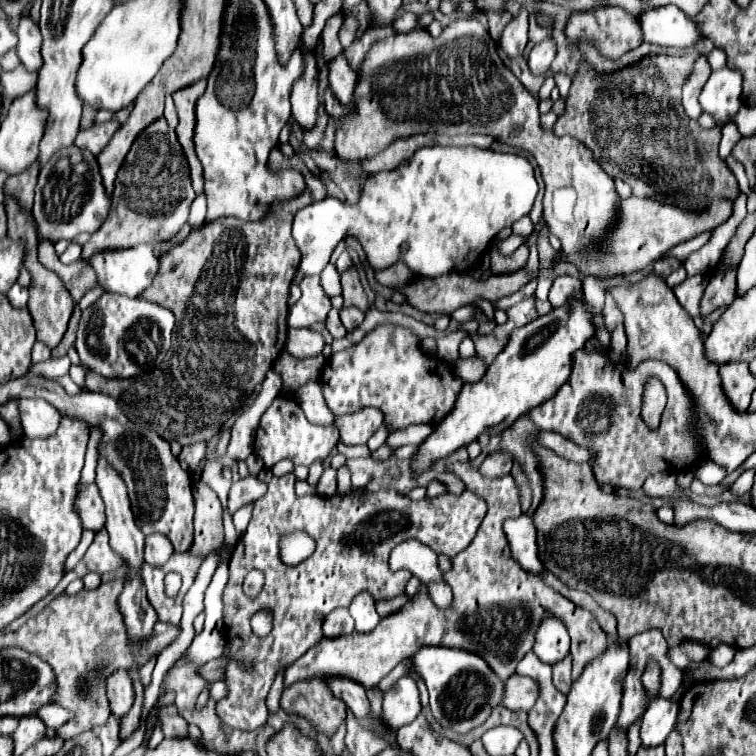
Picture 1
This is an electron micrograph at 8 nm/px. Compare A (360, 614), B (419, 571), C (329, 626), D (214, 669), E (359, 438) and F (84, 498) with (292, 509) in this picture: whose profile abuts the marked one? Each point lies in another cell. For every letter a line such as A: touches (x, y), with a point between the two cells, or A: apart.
A: touches (361, 593)
B: touches (402, 542)
C: touches (325, 617)
D: touches (225, 668)
E: apart
F: apart

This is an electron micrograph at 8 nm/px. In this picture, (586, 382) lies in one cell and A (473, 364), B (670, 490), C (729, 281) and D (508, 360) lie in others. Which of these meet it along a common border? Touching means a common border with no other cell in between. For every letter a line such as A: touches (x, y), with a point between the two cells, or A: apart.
A: apart
B: touches (656, 473)
C: apart
D: touches (560, 386)

